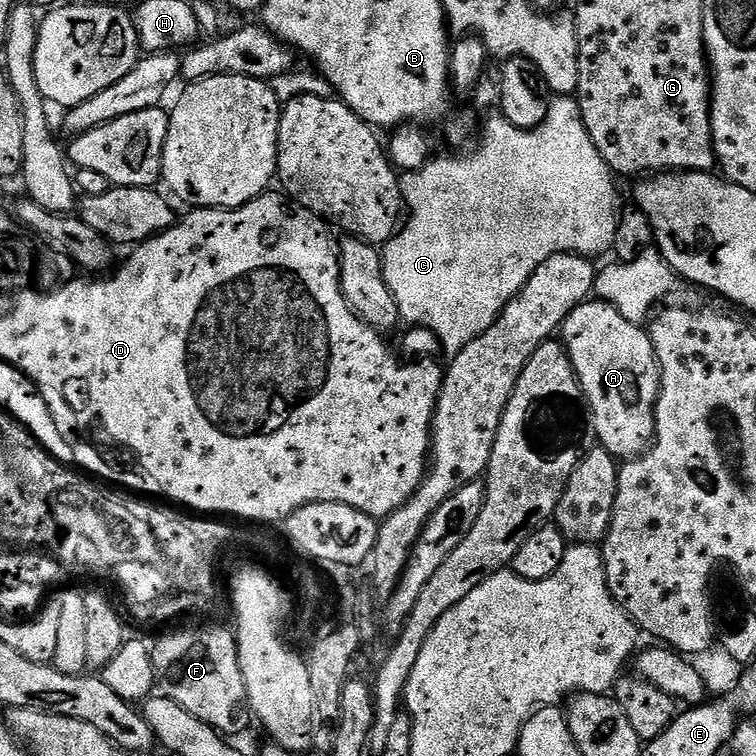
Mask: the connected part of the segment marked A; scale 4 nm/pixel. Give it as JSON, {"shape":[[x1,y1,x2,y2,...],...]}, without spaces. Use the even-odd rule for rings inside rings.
{"shape":[[592,298,583,304,579,304,564,319,562,343,568,349,568,356,572,359,572,369,576,371,576,378,580,381,580,389,584,392,584,399,588,401,588,411,592,417,592,426,596,430,596,439,599,447,604,448,611,456,617,458,639,457,651,445,656,435,656,399,660,397,660,363,656,360,656,351,652,345,651,335,641,325,634,322,626,322,626,318,622,318,622,314,618,314,618,310,614,310,614,306,604,303,599,298]]}

